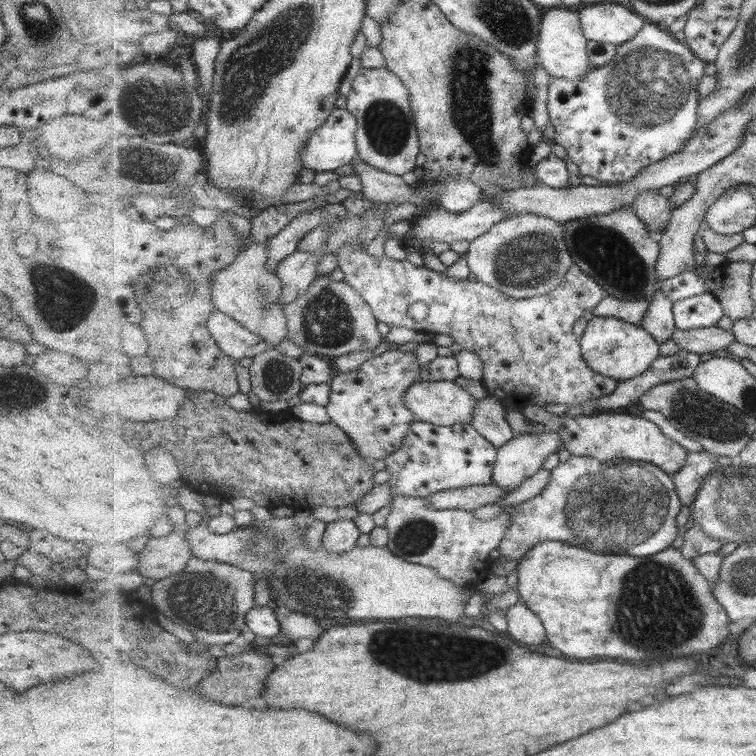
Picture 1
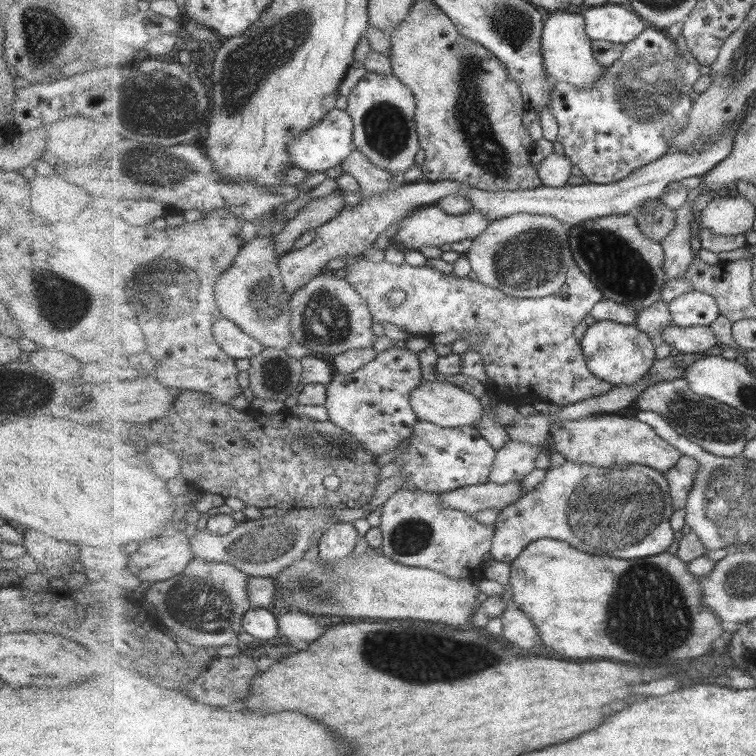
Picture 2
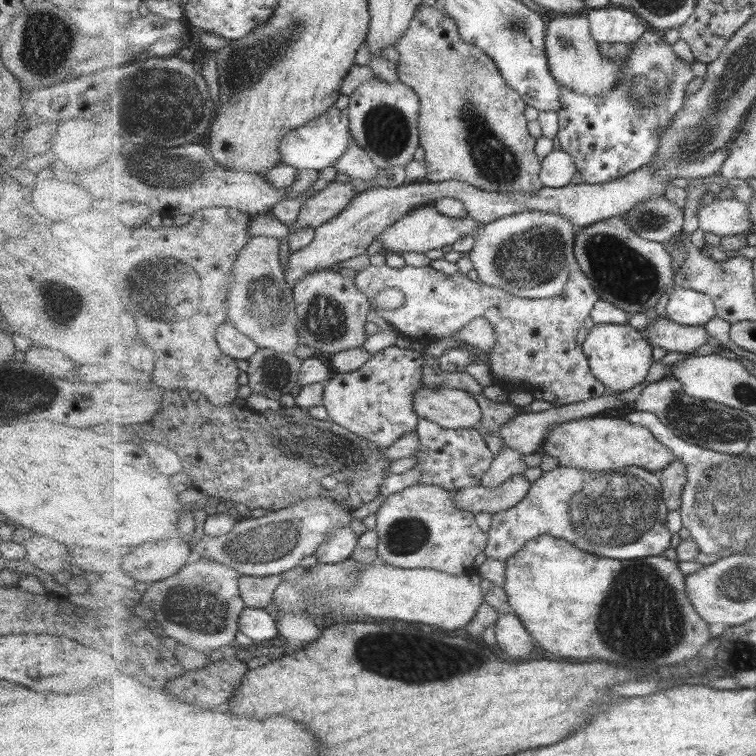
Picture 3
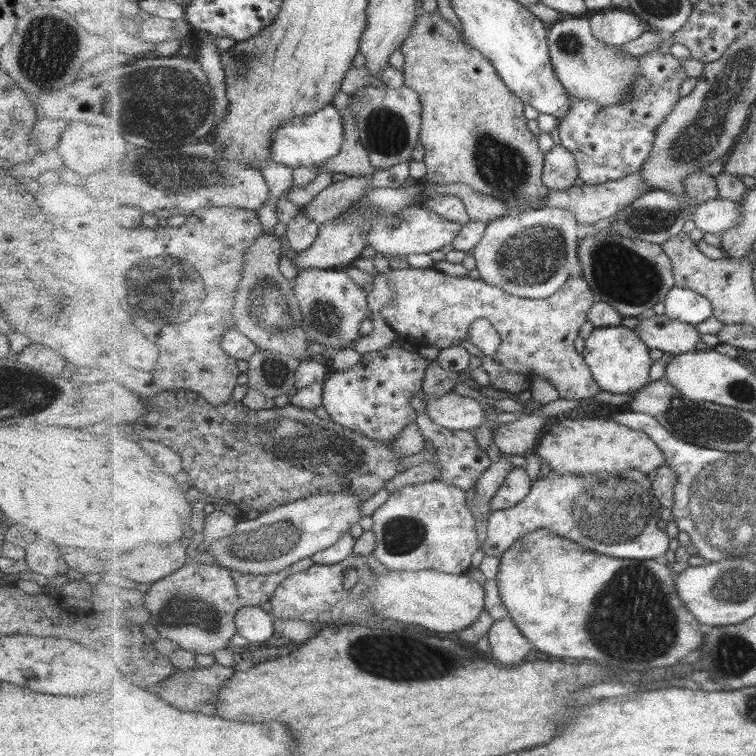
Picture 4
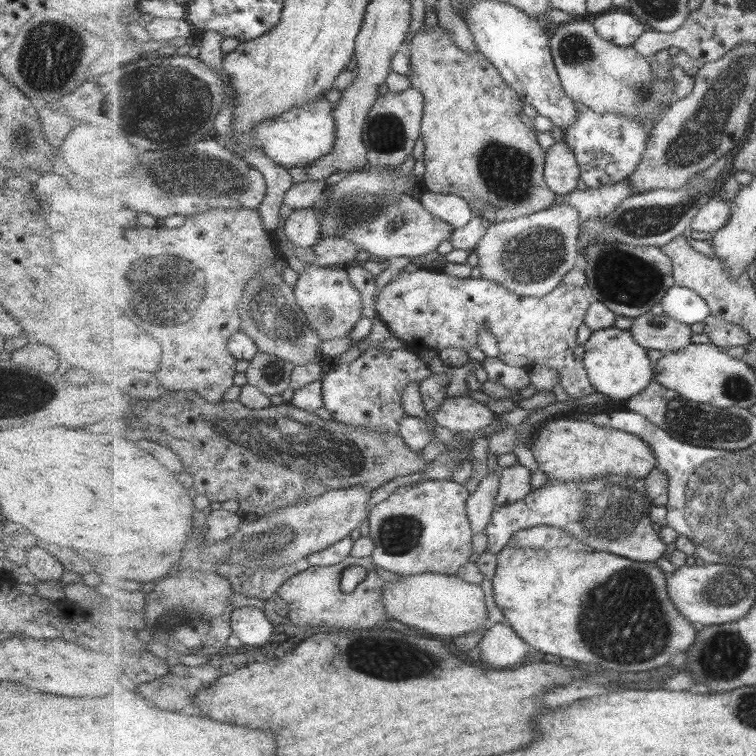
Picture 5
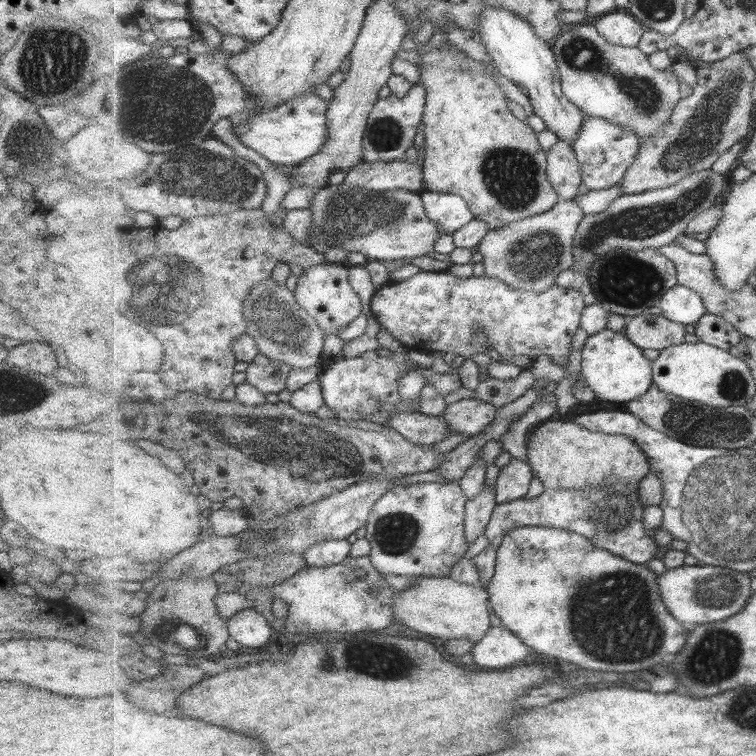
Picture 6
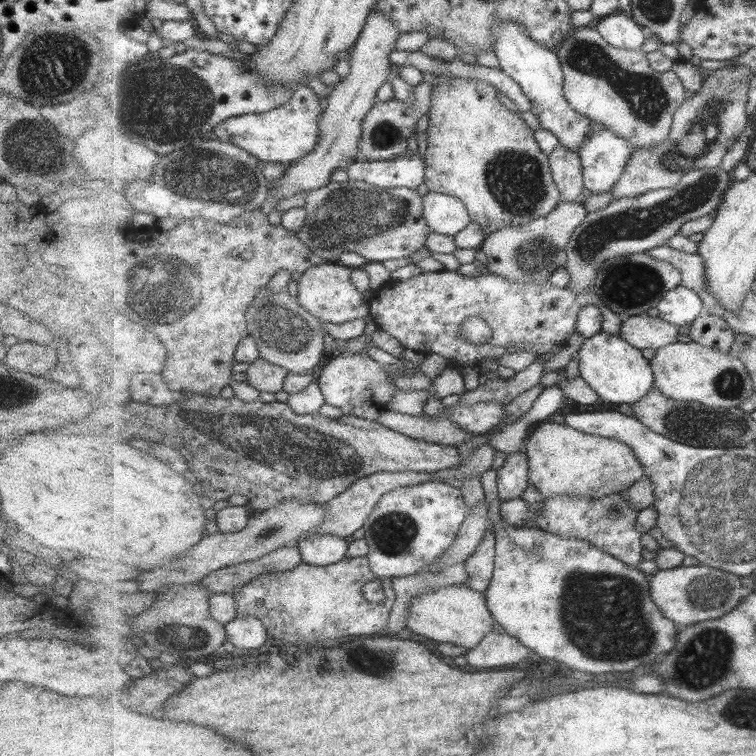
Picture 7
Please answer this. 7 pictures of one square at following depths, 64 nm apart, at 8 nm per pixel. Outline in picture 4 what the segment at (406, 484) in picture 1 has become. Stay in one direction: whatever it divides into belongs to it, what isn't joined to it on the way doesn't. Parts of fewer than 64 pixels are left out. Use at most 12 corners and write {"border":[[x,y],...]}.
{"border":[[411,400],[425,449],[436,450],[434,480],[474,488],[492,465],[473,431],[437,424]]}

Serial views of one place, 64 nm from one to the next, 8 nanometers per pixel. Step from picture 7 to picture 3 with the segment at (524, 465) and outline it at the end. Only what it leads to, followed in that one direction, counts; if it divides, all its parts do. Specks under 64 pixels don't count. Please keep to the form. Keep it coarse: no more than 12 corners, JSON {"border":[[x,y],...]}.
{"border":[[514,474],[498,488],[457,491],[469,512],[509,510],[529,495],[532,482]]}

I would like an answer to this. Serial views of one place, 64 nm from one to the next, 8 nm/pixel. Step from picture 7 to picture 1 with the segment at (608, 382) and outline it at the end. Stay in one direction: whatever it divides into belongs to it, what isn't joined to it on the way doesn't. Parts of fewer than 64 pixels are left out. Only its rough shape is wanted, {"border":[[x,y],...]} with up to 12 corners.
{"border":[[595,316],[580,340],[588,365],[625,381],[659,343],[640,324]]}

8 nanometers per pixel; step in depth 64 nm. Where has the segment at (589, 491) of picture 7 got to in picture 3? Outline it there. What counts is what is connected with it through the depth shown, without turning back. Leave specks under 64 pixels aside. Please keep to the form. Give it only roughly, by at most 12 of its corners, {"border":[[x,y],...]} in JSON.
{"border":[[626,417],[550,428],[540,451],[558,466],[658,473],[676,460]]}

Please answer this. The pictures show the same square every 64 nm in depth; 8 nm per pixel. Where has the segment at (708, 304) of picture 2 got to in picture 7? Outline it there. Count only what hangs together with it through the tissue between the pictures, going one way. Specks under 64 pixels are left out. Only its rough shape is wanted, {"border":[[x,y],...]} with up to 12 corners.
{"border":[[681,285],[658,304],[657,316],[677,326],[690,326],[704,300]]}

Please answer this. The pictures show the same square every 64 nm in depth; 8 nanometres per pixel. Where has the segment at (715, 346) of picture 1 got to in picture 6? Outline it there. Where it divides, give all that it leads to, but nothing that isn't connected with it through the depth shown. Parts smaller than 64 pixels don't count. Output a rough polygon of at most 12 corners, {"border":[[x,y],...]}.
{"border":[[645,311],[624,334],[642,350],[685,344],[685,325]]}

